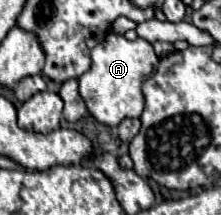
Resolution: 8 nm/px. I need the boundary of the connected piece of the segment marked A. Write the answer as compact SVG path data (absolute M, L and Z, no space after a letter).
M111 32L101 44L93 48L91 60L93 60L91 70L79 76L79 94L89 114L97 122L111 128L125 118L139 118L145 104L145 98L141 94L141 84L153 72L155 64L159 64L153 46L143 38L129 42L127 38Z

